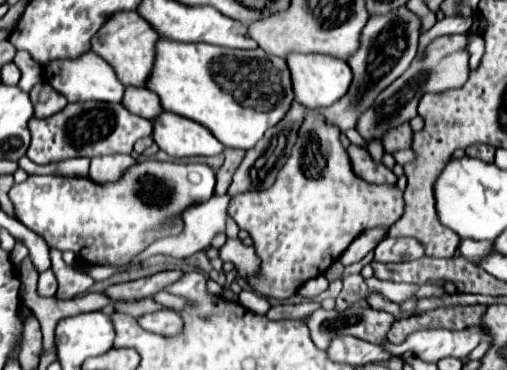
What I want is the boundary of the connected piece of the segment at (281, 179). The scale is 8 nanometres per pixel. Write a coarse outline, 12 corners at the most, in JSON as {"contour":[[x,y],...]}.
{"contour":[[307,113],[267,191],[229,215],[261,257],[245,277],[289,299],[363,231],[403,215],[397,185],[351,171]]}

